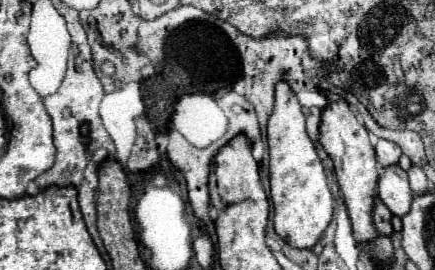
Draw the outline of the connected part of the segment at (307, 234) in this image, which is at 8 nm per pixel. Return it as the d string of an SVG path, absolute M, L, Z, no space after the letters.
M281 79L275 85L275 107L273 107L273 113L269 117L269 125L267 125L267 143L269 143L269 155L271 155L269 173L271 173L271 201L273 201L273 209L275 209L275 215L273 215L275 233L291 247L311 249L319 241L321 233L327 229L327 225L331 221L333 195L327 187L325 171L323 171L321 159L315 151L315 145L305 131L305 117L301 113L301 105L297 101L297 95L285 79Z

